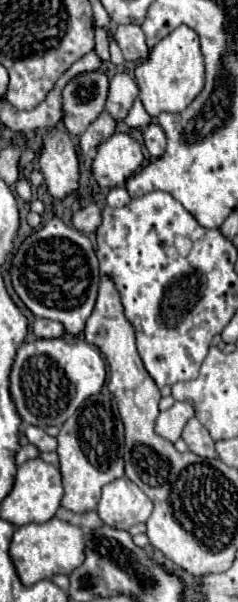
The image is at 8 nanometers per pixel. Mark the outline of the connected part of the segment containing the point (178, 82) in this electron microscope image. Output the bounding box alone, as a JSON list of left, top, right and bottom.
[134,26,204,118]

